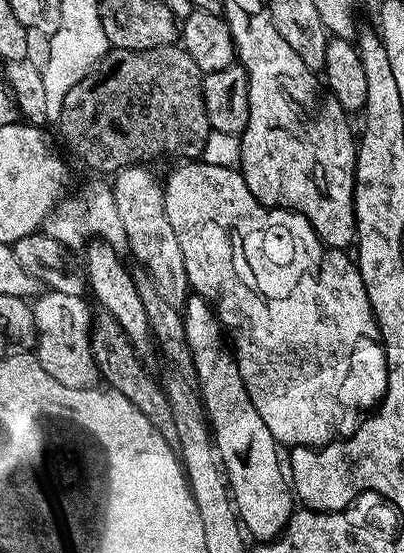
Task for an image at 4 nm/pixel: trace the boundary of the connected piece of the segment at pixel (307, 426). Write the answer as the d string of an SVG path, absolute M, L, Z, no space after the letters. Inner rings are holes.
M188 159L177 165L180 166L169 175L168 181L163 182L166 219L170 219L170 227L174 227L174 235L178 235L191 292L195 296L206 298L216 316L220 318L221 325L230 334L238 371L242 375L242 383L246 383L246 395L250 395L250 403L254 403L254 411L262 415L262 423L270 427L270 435L274 435L274 439L281 446L319 447L331 445L337 439L352 436L361 421L369 416L383 399L388 374L386 355L379 343L380 332L376 329L370 299L366 295L366 287L362 283L362 275L355 260L345 250L329 249L327 245L322 244L314 227L301 213L294 213L291 209L269 209L258 199L254 199L250 187L246 187L244 174L239 169L214 167L214 163L206 163L202 159Z

